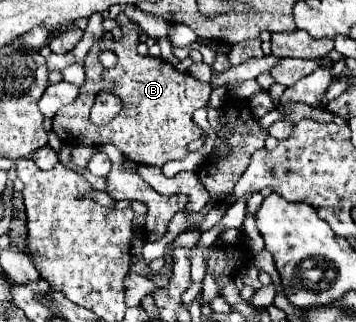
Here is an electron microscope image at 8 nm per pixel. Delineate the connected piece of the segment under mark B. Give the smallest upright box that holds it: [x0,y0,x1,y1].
[53,23,211,167]

